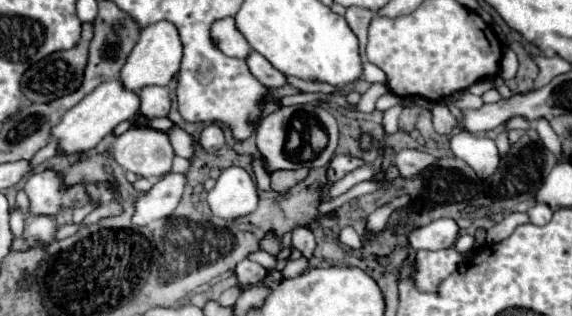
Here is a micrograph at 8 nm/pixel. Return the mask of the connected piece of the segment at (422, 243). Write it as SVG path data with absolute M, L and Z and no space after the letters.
M437 219L425 227L413 229L407 235L407 239L409 239L411 249L415 249L415 251L419 251L419 249L439 251L439 249L453 247L457 233L459 233L459 227L453 219Z

